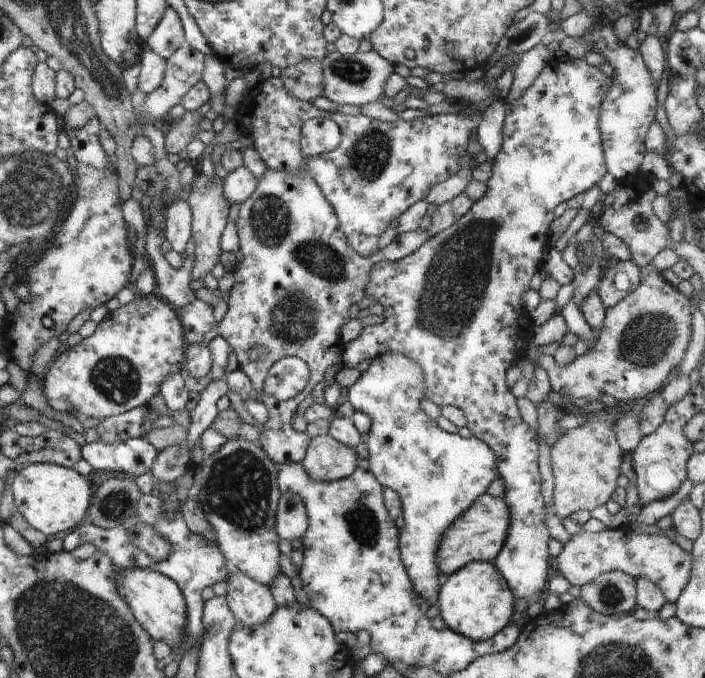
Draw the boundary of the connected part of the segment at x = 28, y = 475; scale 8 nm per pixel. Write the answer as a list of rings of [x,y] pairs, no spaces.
[[[34,463],[16,470],[9,479],[17,511],[30,526],[49,538],[63,536],[85,523],[92,493],[87,477],[54,463]]]

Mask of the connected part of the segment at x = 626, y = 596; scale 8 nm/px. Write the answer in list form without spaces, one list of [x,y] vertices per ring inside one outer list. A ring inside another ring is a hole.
[[[622,571],[599,574],[581,586],[580,598],[593,611],[603,615],[633,613],[637,606],[637,584]]]

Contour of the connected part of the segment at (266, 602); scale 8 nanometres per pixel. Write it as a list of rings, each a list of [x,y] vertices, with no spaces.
[[[238,571],[227,580],[225,599],[232,614],[245,627],[265,623],[277,609],[270,589],[246,573]]]

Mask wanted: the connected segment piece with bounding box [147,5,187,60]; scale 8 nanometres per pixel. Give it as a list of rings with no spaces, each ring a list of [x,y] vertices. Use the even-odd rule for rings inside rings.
[[[170,5],[167,6],[154,32],[147,38],[147,44],[165,60],[173,52],[187,45],[180,17]]]

